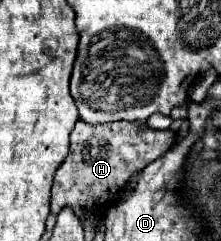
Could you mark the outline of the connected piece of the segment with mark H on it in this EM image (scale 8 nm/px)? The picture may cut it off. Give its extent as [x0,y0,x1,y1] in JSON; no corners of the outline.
[52,120,172,218]

